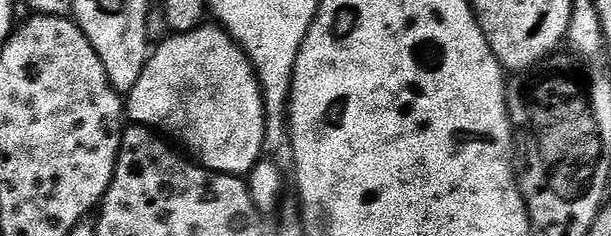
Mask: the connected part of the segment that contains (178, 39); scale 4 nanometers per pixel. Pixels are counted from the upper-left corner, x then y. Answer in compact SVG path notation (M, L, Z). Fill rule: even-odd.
M204 23L188 33L168 36L168 41L161 42L156 49L154 46L145 71L141 71L141 79L137 79L137 87L126 94L125 113L130 120L131 117L135 120L132 122L136 126L166 135L176 146L184 145L190 160L212 173L243 177L265 153L263 140L267 134L267 118L263 90L247 54L222 28L210 24Z

